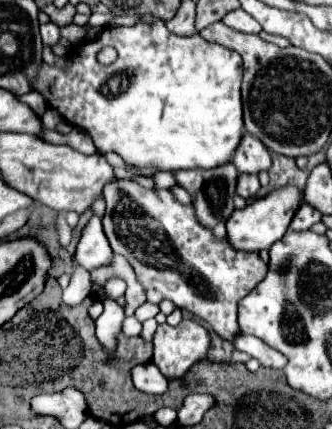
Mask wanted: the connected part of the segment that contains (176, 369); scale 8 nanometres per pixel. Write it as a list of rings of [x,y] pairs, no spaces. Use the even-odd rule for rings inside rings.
[[[183,318],[179,326],[161,324],[153,338],[153,362],[168,379],[179,379],[189,368],[207,358],[211,348],[209,330],[191,320]]]

